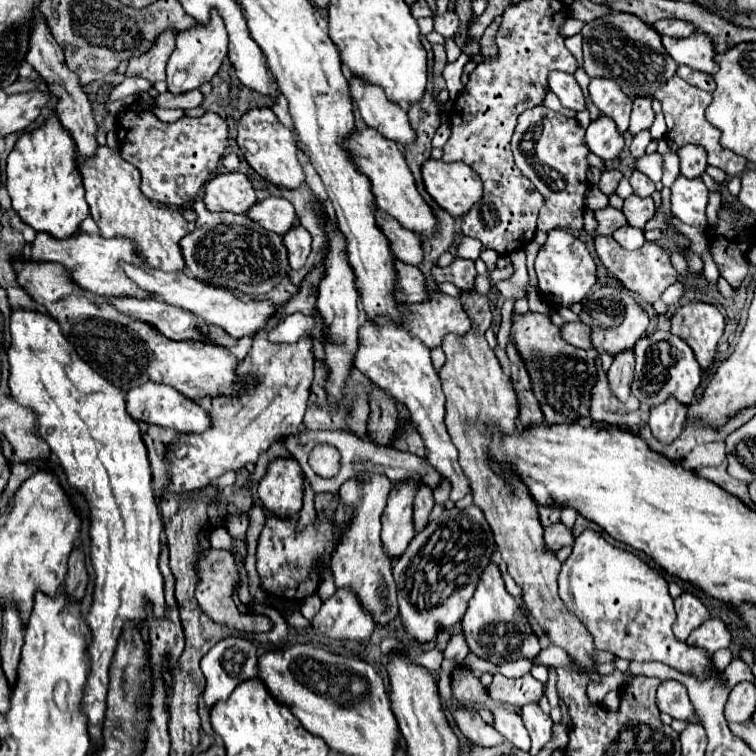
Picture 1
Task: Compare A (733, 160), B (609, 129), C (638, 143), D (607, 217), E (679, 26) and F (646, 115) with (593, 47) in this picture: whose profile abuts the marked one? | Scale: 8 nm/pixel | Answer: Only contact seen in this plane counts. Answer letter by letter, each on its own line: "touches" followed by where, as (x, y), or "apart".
A: touches (664, 84)
B: apart
C: apart
D: apart
E: touches (656, 29)
F: touches (643, 95)

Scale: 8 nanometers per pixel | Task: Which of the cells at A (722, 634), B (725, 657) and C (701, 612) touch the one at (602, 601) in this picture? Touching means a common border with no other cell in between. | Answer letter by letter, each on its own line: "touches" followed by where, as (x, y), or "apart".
A: touches (699, 646)
B: touches (712, 664)
C: touches (673, 624)

